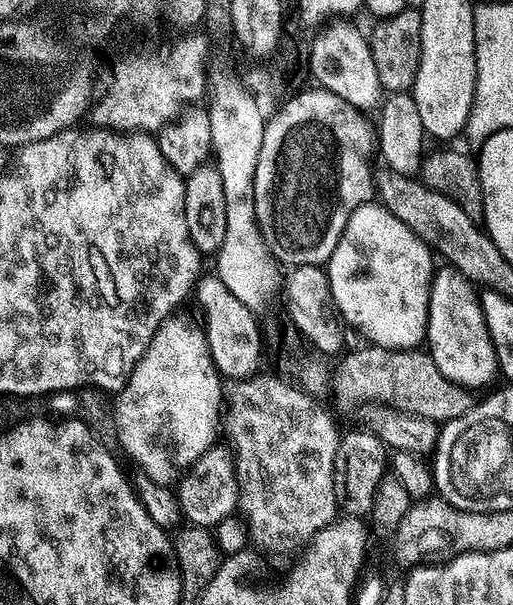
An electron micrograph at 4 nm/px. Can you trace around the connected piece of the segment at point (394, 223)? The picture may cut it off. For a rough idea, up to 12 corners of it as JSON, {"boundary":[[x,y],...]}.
{"boundary":[[379,201],[329,256],[332,302],[365,343],[428,336],[434,251]]}

